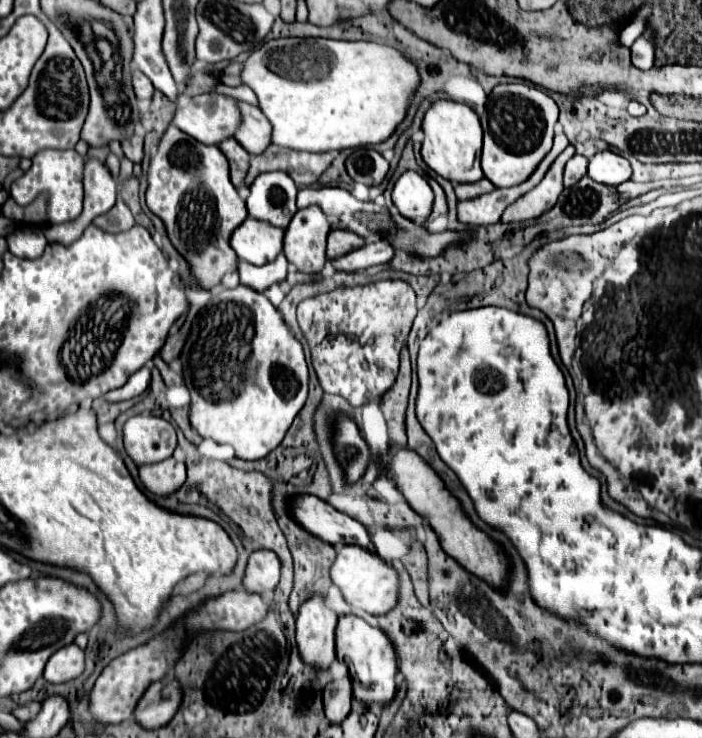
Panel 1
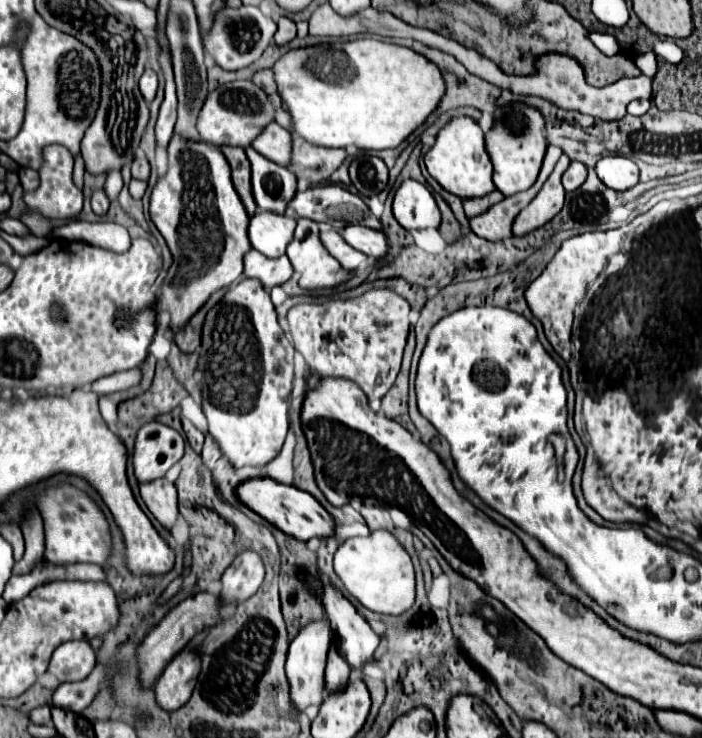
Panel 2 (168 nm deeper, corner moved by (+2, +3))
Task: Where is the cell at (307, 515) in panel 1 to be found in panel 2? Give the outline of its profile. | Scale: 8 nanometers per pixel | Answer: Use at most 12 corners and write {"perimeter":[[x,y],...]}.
{"perimeter":[[269,477],[235,495],[299,541],[327,537],[331,515],[315,497]]}

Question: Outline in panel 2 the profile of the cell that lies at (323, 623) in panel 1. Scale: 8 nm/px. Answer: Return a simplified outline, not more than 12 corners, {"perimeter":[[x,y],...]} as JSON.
{"perimeter":[[327,621],[291,641],[285,673],[297,711],[325,699]]}

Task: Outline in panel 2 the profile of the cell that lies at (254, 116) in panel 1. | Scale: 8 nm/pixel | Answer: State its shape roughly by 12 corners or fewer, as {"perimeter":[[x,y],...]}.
{"perimeter":[[267,125],[251,143],[261,155],[291,165],[291,133]]}

